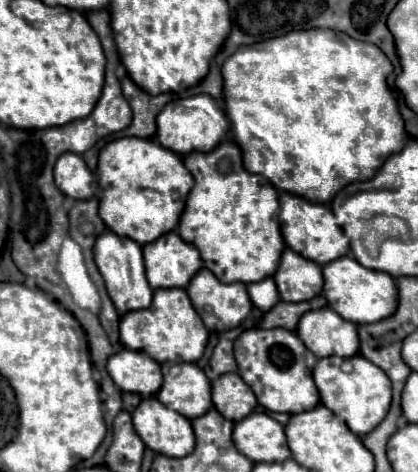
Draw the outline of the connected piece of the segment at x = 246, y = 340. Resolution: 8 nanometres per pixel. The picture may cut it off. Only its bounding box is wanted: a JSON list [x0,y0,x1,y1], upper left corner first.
[233,329,319,413]

